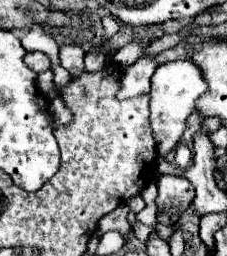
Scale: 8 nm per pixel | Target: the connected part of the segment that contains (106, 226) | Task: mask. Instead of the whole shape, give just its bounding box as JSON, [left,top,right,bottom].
[96,205,132,237]

